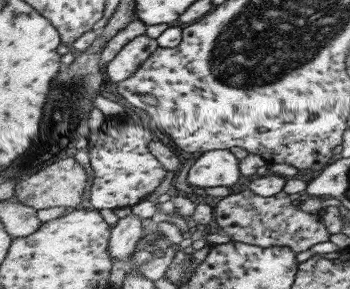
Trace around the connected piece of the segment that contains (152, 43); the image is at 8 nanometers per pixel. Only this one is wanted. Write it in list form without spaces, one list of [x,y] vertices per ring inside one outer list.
[[[143,35],[129,42],[127,46],[106,66],[106,73],[111,81],[118,83],[127,80],[148,56],[160,47],[158,39]]]

